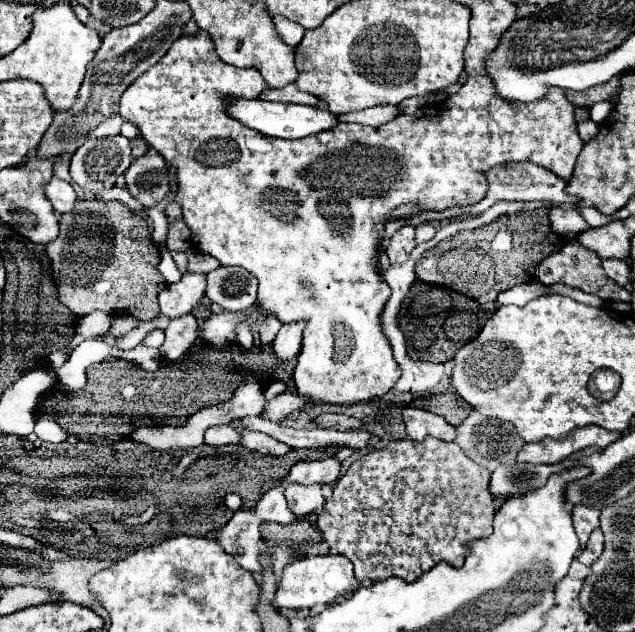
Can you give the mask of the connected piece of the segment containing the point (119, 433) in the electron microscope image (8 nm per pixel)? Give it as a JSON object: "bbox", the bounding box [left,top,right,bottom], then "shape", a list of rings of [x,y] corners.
{"bbox":[36,341,295,445],"shape":[[[199,341],[197,359],[195,355],[185,355],[177,361],[161,359],[161,367],[155,373],[145,373],[121,357],[107,357],[105,361],[87,367],[87,385],[83,389],[63,393],[61,401],[60,392],[55,388],[41,395],[36,413],[48,416],[55,407],[57,413],[54,416],[71,435],[77,435],[81,441],[89,441],[93,445],[113,445],[119,439],[129,437],[129,433],[141,425],[165,423],[165,417],[187,419],[203,407],[211,407],[229,399],[239,385],[239,379],[235,379],[233,373],[225,371],[225,367],[231,363],[255,371],[265,387],[269,385],[265,381],[271,381],[269,377],[275,377],[279,381],[287,381],[289,389],[295,389],[295,359],[289,363],[279,361],[271,345],[261,345],[261,349],[253,347],[251,351],[245,351],[241,345],[233,345],[227,351],[217,351],[209,343]]]}

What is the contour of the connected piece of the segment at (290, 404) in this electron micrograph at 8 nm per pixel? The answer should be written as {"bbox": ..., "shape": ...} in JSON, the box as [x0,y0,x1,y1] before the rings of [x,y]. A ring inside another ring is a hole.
{"bbox":[261,390,307,423],"shape":[[[286,390],[281,395],[275,395],[271,397],[267,403],[265,403],[265,411],[261,413],[263,419],[269,419],[273,423],[283,423],[285,417],[293,411],[299,411],[303,409],[307,403],[305,399],[301,399],[301,393],[295,393],[295,391]]]}

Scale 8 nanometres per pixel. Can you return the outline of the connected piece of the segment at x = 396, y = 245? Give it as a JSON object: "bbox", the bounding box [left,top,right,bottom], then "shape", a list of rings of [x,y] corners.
{"bbox":[385,227,415,265],"shape":[[[401,227],[387,241],[385,253],[393,265],[401,265],[401,263],[405,263],[405,259],[409,259],[409,253],[413,251],[413,247],[415,247],[415,229],[413,227]]]}

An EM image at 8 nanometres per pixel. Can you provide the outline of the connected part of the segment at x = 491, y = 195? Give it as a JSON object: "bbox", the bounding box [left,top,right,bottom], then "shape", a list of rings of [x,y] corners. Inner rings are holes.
{"bbox":[467,163,581,213],"shape":[[[507,163],[501,167],[493,167],[489,171],[489,189],[487,195],[473,207],[467,207],[467,213],[479,213],[489,209],[493,203],[497,201],[549,201],[555,205],[565,205],[565,203],[577,203],[581,199],[571,197],[569,193],[565,193],[567,181],[563,181],[561,177],[557,177],[553,171],[539,167],[535,163]]]}

